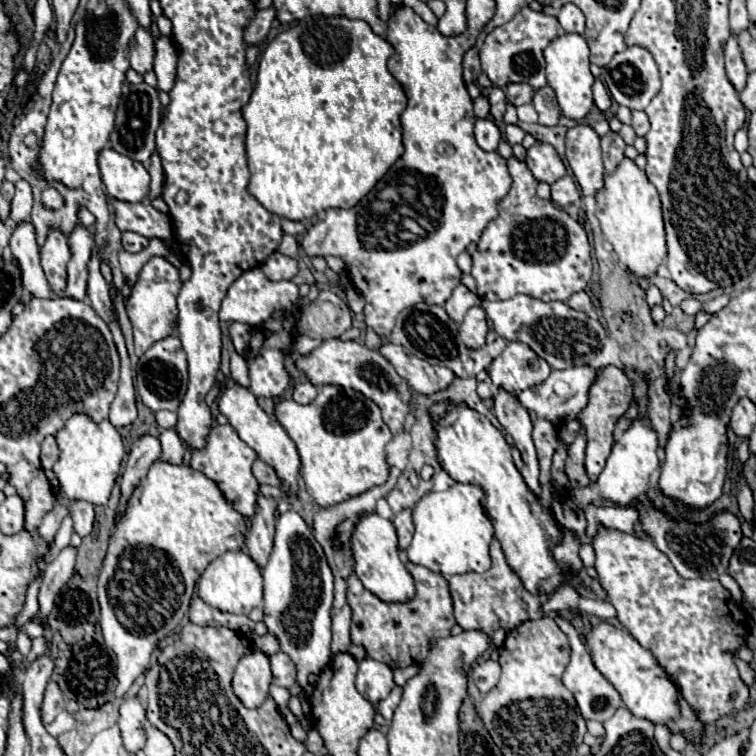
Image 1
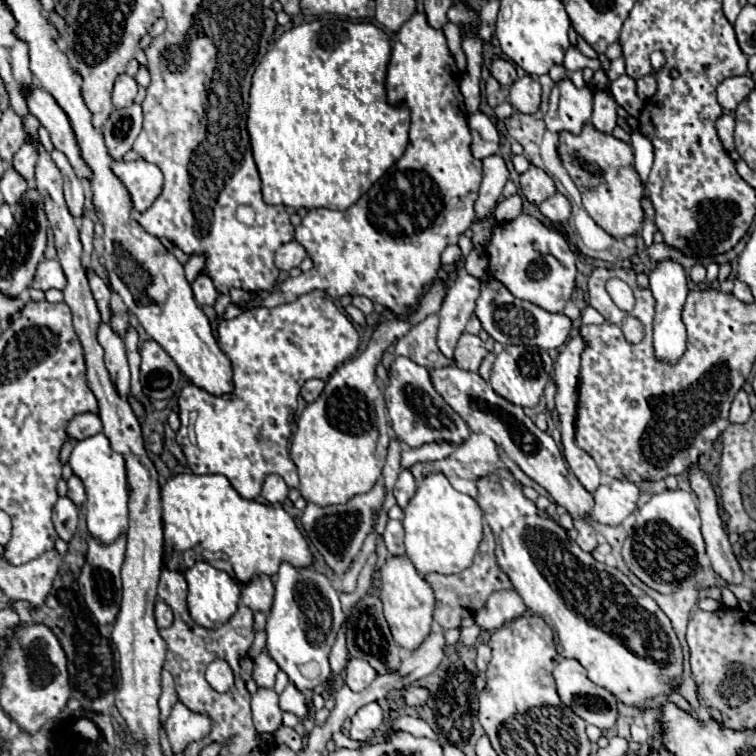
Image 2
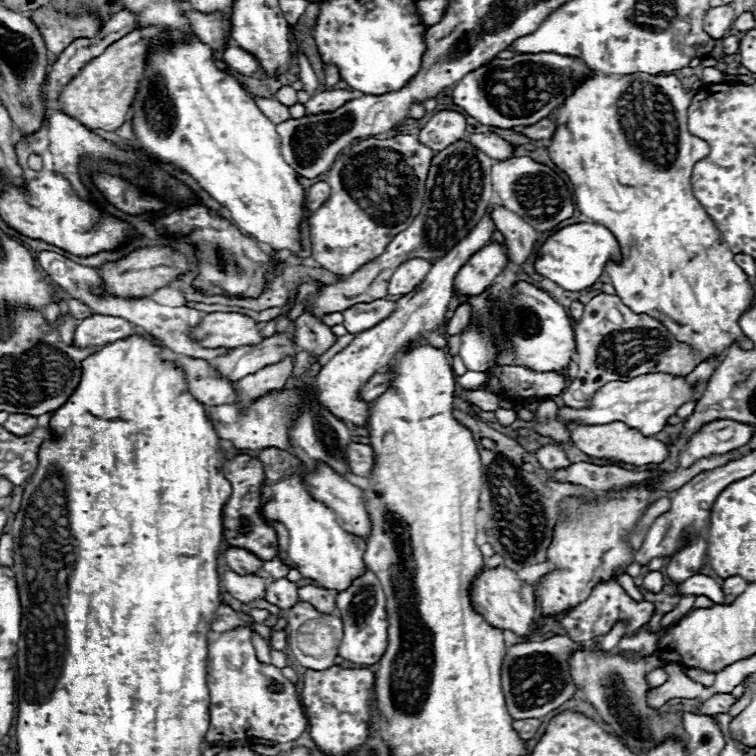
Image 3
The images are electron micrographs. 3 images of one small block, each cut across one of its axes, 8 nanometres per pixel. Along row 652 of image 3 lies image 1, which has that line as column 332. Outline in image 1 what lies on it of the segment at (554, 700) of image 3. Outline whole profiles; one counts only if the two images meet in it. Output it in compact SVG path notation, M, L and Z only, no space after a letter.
M392 468L390 478L384 484L374 486L372 490L366 490L364 494L358 494L356 498L344 500L344 502L336 504L336 506L320 508L314 514L314 524L312 524L314 538L324 548L324 554L326 554L328 564L332 568L332 574L336 578L336 582L334 582L334 608L342 608L346 604L346 578L352 574L352 530L354 530L360 514L374 514L376 512L376 502L390 494L390 490L396 486L398 476L400 476L400 470Z

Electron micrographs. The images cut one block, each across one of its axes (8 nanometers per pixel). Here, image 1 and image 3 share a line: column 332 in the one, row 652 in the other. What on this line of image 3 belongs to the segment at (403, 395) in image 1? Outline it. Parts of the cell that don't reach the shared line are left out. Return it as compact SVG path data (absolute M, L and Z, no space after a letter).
M366 570L360 578L356 578L352 582L352 586L348 590L338 592L336 610L342 616L342 624L344 624L344 638L342 638L338 654L344 660L350 660L354 664L362 664L362 666L378 664L380 658L384 656L386 644L388 644L386 596L382 592L378 578L370 570Z

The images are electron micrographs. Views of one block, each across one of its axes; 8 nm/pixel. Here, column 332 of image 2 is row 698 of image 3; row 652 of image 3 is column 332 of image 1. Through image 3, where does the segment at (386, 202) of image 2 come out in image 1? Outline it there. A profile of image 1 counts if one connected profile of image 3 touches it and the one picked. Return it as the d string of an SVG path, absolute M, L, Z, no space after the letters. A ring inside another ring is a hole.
M402 6L388 20L386 40L394 48L394 54L388 58L388 70L400 82L408 98L408 106L400 118L406 150L360 204L348 210L330 208L326 218L308 226L302 236L302 248L310 258L332 254L344 260L350 282L366 300L364 322L378 336L388 336L392 332L394 320L404 308L418 302L442 306L450 298L452 290L462 280L462 272L456 266L458 254L464 252L470 242L480 240L482 230L498 216L498 202L508 194L512 184L506 160L498 152L484 152L474 140L476 116L472 112L472 98L462 80L464 48L456 38L442 36L436 26L426 24L412 8ZM438 142L452 144L454 154L440 156L436 152Z

